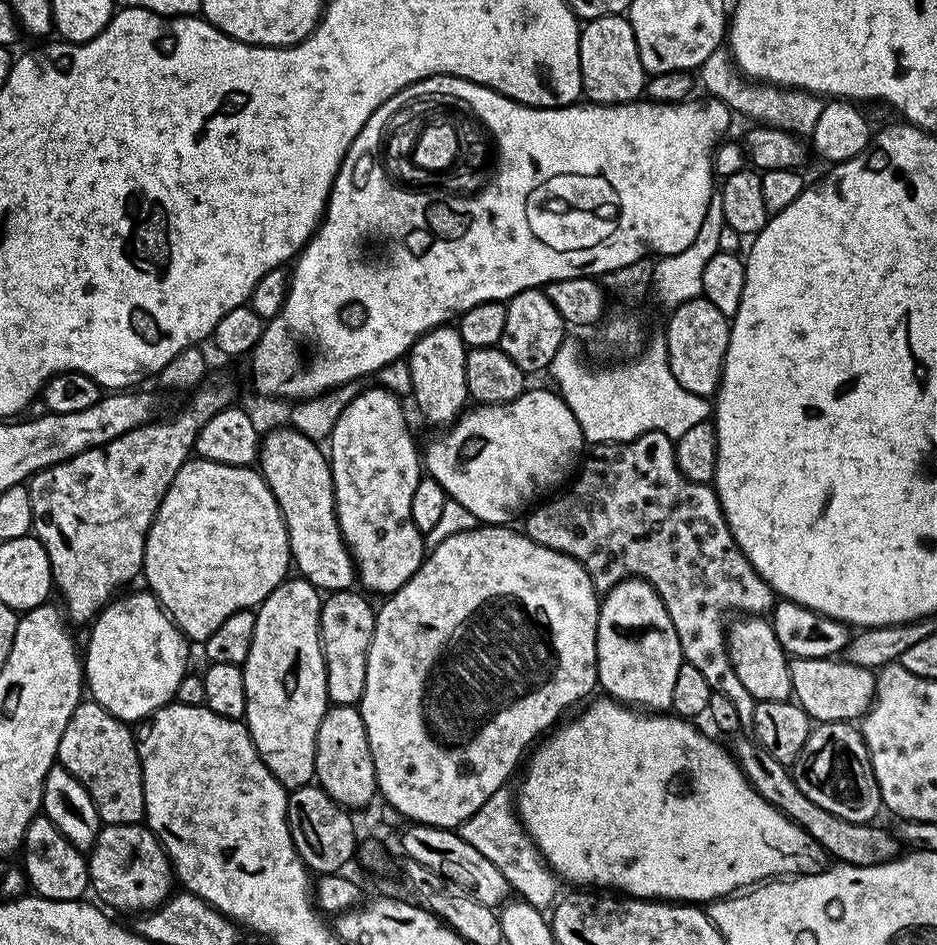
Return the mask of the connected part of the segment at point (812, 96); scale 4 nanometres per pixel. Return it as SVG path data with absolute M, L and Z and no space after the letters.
M724 48L716 49L710 57L706 58L706 62L698 70L698 78L699 76L709 91L707 93L713 99L722 101L735 115L742 114L754 119L752 120L754 122L786 129L801 138L811 137L814 127L818 124L818 117L825 106L825 101L815 93L744 79L732 63L731 53Z

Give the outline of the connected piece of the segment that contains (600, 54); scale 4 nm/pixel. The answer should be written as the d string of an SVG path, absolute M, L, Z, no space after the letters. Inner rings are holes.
M627 15L603 16L587 21L580 29L580 86L583 95L594 104L631 104L646 92L646 73L638 54L632 23Z

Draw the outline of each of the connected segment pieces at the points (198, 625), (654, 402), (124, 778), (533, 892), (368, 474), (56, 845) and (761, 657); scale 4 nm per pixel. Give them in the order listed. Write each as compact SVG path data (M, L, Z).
M189 458L184 461L184 465L178 470L178 474L174 474L174 482L170 482L170 486L158 506L156 517L152 520L144 547L142 576L143 579L148 579L149 585L147 584L147 587L152 595L159 600L164 611L172 617L173 622L176 623L185 637L192 642L195 642L195 640L196 642L202 642L206 638L210 638L210 634L214 634L214 630L218 630L218 626L222 626L222 622L226 622L226 618L230 618L230 614L259 608L263 600L289 575L291 564L292 551L288 545L288 531L280 513L280 507L270 490L270 486L264 481L264 477L260 475L259 471L252 466L243 468L242 466L230 466L213 460Z
M656 334L649 342L648 349L641 356L635 356L631 357L633 360L629 364L616 364L613 368L591 368L572 338L565 339L558 354L554 354L550 373L556 379L555 391L564 399L566 406L570 406L574 418L578 418L578 426L589 445L624 444L638 438L643 432L661 432L675 442L679 436L686 434L686 430L690 430L690 426L698 426L698 422L709 419L709 401L698 394L690 394L690 390L682 390L682 386L678 386L678 378L670 374L668 347L663 335Z
M88 698L77 706L74 714L70 714L70 722L66 722L66 730L62 730L62 742L58 742L56 759L59 767L68 771L90 794L104 824L138 824L144 820L144 775L134 732L132 736L128 728L131 727L125 721L111 716L103 706Z
M505 786L494 790L494 794L490 794L490 798L486 798L486 802L482 802L482 806L470 814L470 818L461 822L458 831L463 840L474 846L474 850L478 850L485 858L490 858L490 862L502 870L502 878L506 878L509 889L519 899L535 908L548 910L558 899L558 877L528 836L516 811L513 789L510 789L511 787Z
M375 386L376 388L368 388L357 391L356 397L349 402L346 410L342 410L342 414L338 418L338 422L334 422L334 430L330 437L330 445L332 444L332 452L330 448L330 463L332 465L332 481L334 482L334 494L336 495L336 517L338 518L338 526L340 533L344 539L344 544L348 548L348 552L352 555L352 563L356 565L356 578L361 589L367 590L369 593L377 592L380 598L387 598L393 592L397 592L402 586L406 586L406 582L410 582L410 578L414 578L414 574L420 569L420 564L424 561L426 555L426 536L420 532L418 526L415 525L414 518L411 517L411 506L413 505L414 490L417 489L422 477L422 456L418 451L418 444L412 441L412 432L408 429L408 420L404 417L404 408L401 397L396 393L388 391L383 386Z
M38 814L32 819L30 826L26 826L23 852L22 867L28 875L31 891L43 900L80 900L83 892L89 891L90 881L85 853L78 851L64 837L62 830L58 830L58 826L50 822L48 816Z
M744 614L727 625L728 657L730 666L734 666L734 674L738 674L742 686L750 690L756 701L782 702L792 696L790 682L789 655L784 652L778 637L772 629L771 619L760 614Z

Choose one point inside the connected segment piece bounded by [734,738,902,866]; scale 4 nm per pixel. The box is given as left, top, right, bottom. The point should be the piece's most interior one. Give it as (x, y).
(846, 842)

